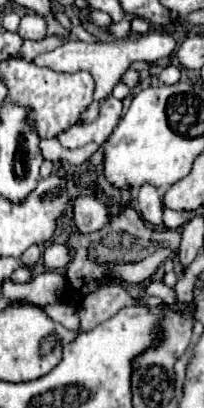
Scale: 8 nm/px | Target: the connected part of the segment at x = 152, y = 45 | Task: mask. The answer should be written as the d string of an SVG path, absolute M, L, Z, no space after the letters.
M148 31L146 35L140 35L138 39L120 39L120 41L96 41L96 43L88 43L88 41L68 41L62 47L48 51L48 53L40 53L34 63L40 67L50 67L54 71L66 71L66 73L74 73L80 69L86 69L94 75L96 79L96 89L98 89L98 105L90 105L84 109L84 115L80 115L78 125L86 125L92 123L98 117L98 109L104 103L104 99L110 97L114 85L120 81L122 73L138 61L156 61L162 57L172 55L172 51L176 49L176 41L172 35L168 33L156 33L156 31Z

